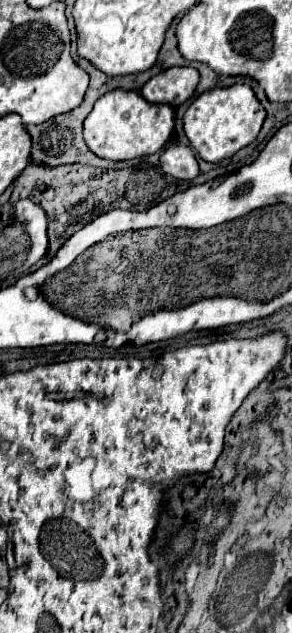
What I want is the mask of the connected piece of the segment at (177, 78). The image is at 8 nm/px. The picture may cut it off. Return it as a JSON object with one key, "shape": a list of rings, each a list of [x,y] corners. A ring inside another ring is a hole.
{"shape":[[[169,67],[169,69],[161,71],[159,75],[151,77],[143,85],[141,95],[149,103],[167,103],[171,107],[177,107],[193,95],[197,83],[199,83],[197,69]]]}

